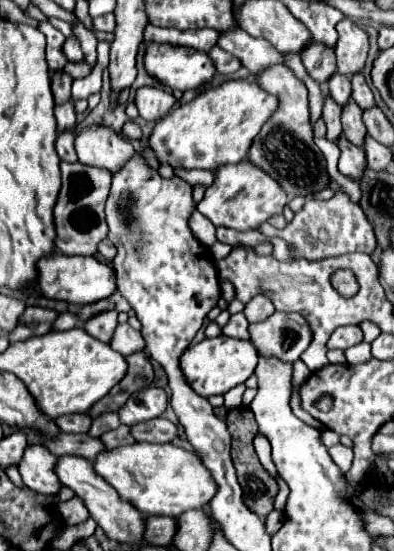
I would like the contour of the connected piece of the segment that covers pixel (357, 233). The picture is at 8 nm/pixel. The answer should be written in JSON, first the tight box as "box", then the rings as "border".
{"box":[277,183,377,261],"border":[[[331,183],[331,187],[337,191],[337,195],[333,199],[329,199],[329,201],[309,199],[305,203],[305,207],[299,213],[295,213],[295,219],[277,233],[291,247],[293,259],[319,261],[319,259],[355,253],[355,251],[371,255],[377,249],[375,231],[373,231],[369,219],[365,217],[363,209],[359,205],[351,203],[349,197],[345,193],[341,193],[341,189],[335,183]]]}

